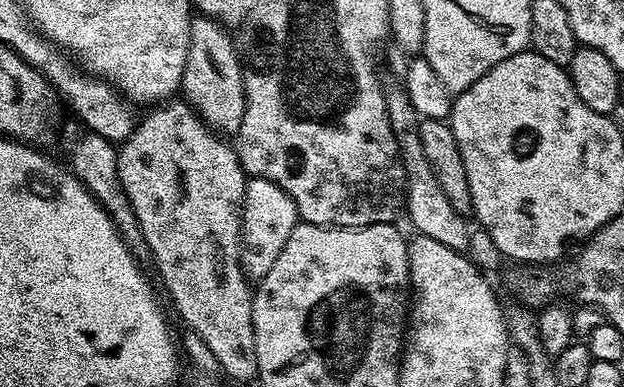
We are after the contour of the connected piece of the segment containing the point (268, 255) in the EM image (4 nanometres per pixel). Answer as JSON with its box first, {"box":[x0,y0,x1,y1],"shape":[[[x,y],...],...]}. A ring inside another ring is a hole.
{"box":[242,177,298,279],"shape":[[[259,177],[247,180],[242,200],[242,271],[247,278],[260,279],[272,271],[272,263],[276,263],[280,251],[284,251],[288,235],[292,235],[298,224],[296,203],[279,185]]]}

